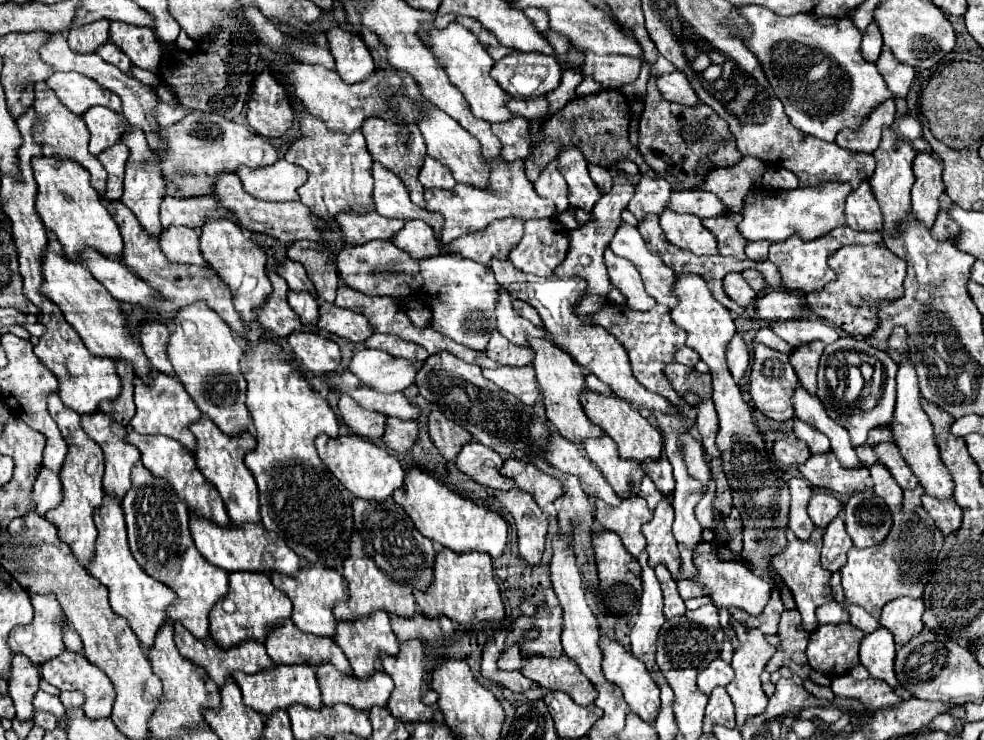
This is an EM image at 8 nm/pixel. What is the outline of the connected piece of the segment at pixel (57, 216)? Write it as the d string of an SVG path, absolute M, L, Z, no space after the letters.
M46 156L32 162L34 178L38 184L36 212L58 242L62 244L64 258L70 262L82 262L82 250L92 248L110 260L120 260L124 244L118 224L100 200L100 194L92 188L88 172L78 164L68 164L68 160L48 160Z

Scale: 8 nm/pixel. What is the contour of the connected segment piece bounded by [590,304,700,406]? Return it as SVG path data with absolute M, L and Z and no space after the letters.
M608 304L608 308L604 308L604 312L592 314L590 320L604 326L626 348L630 364L632 364L632 372L644 388L648 388L650 392L662 394L674 406L682 406L680 396L674 392L674 388L670 386L670 382L664 376L664 366L670 364L670 362L696 366L700 356L696 354L696 350L692 350L684 344L686 342L686 332L682 328L674 328L668 312L670 310L666 306L660 306L660 304L652 310L648 310L648 312L632 312L626 306L624 308L614 308L612 304Z

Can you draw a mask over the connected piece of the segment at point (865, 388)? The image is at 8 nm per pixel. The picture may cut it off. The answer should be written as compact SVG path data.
M842 336L836 344L824 348L818 368L818 398L828 416L848 428L854 446L864 444L872 428L886 428L892 424L896 408L896 374L898 364L888 352L862 344L858 338Z

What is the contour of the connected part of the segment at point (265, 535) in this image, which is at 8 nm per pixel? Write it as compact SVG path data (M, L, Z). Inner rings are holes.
M190 520L190 532L198 552L212 564L226 572L258 572L272 576L274 572L284 576L296 576L300 572L300 558L262 524L248 524L248 528L216 528L216 524L204 524L202 520Z

